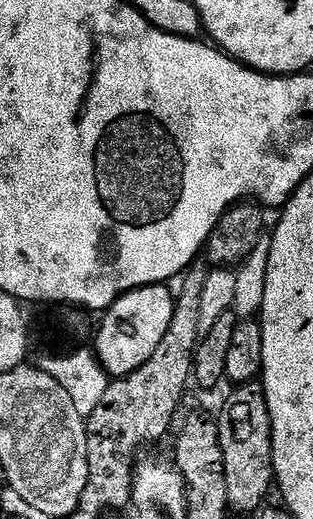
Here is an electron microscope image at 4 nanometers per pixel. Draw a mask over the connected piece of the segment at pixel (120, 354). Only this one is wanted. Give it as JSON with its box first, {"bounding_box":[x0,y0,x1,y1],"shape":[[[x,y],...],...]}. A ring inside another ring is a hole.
{"bounding_box":[95,284,174,378],"shape":[[[165,284],[155,286],[140,286],[137,290],[131,290],[128,294],[121,295],[108,310],[104,311],[101,327],[96,327],[97,346],[95,353],[97,359],[103,364],[103,368],[113,378],[122,378],[135,368],[147,364],[151,360],[151,352],[159,348],[159,340],[167,333],[167,324],[171,324],[174,291]]]}

